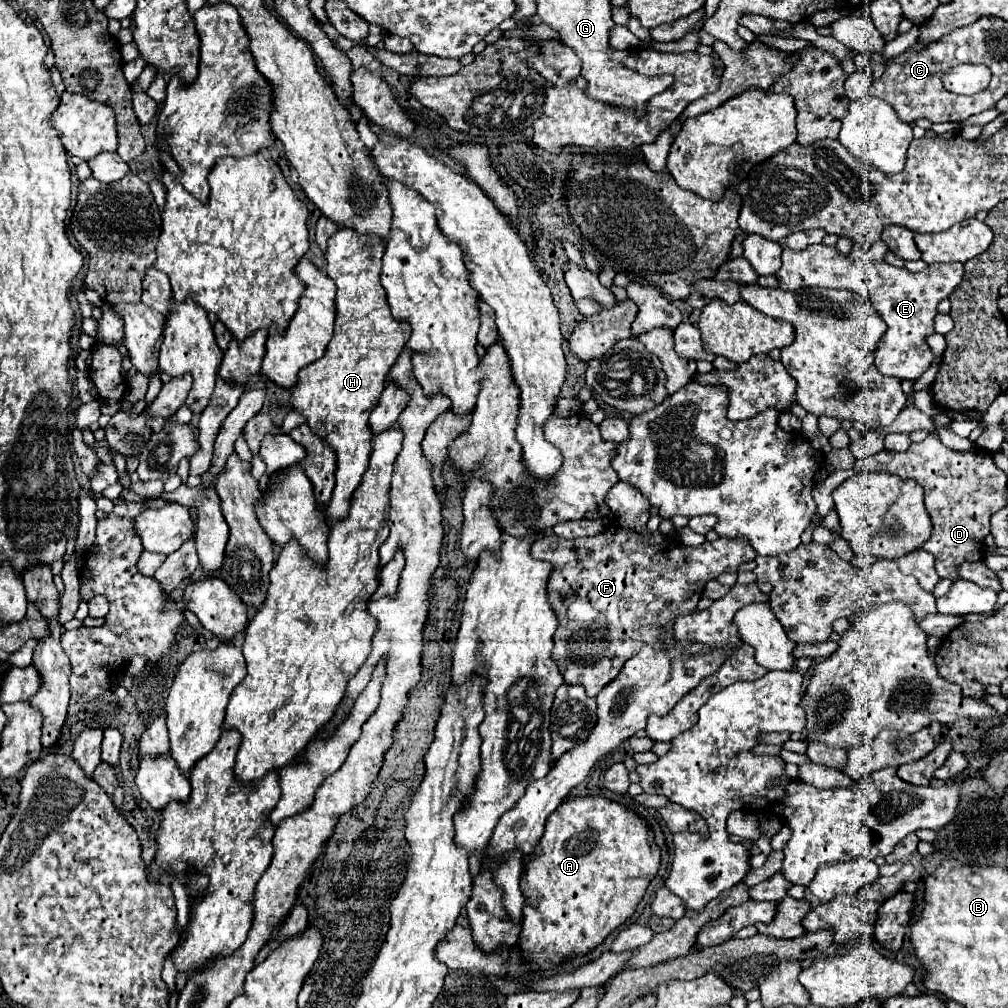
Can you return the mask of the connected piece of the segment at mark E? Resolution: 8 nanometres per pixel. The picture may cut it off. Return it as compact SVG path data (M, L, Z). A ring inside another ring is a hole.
M781 244L781 268L775 278L781 290L797 290L803 286L823 286L823 288L843 288L861 294L871 302L879 316L887 322L887 332L881 336L875 350L875 364L881 374L915 380L933 362L933 352L927 344L927 336L933 330L933 318L937 316L937 304L961 284L963 264L929 264L923 272L911 274L907 268L897 268L881 262L853 260L851 254L841 254L833 246L817 244L805 250L791 250Z

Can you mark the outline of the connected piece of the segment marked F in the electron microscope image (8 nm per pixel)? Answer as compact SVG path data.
M617 482L607 492L607 506L613 514L619 514L619 518L609 524L605 532L593 538L575 540L565 540L547 532L539 536L531 546L533 558L545 560L553 566L547 582L547 598L559 620L557 632L553 636L553 660L557 662L565 682L583 684L589 698L595 698L601 688L621 672L623 664L633 658L643 646L651 646L655 650L677 646L679 642L675 640L671 626L675 624L677 616L695 614L705 584L709 580L715 580L723 572L737 572L739 564L757 558L747 540L717 538L715 542L705 542L697 548L689 548L683 544L661 548L657 544L657 532L649 532L645 526L649 520L651 504L647 504L647 498L631 484Z

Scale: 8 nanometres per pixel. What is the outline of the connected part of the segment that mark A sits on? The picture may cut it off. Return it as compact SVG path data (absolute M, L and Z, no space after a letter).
M585 796L585 798L569 798L563 804L559 804L559 808L547 818L545 824L545 832L541 836L541 840L535 844L533 854L527 858L525 864L525 876L521 882L523 894L527 896L527 908L523 912L523 924L521 924L521 936L519 936L519 948L523 950L523 956L527 958L527 970L541 970L541 968L551 968L553 964L559 964L563 958L567 956L579 956L579 954L587 954L589 950L593 950L595 946L599 946L615 928L619 928L627 918L631 918L631 914L635 912L639 900L645 894L645 888L649 886L649 882L655 878L657 870L661 864L661 854L659 854L659 846L653 840L653 834L649 832L649 828L643 824L643 820L631 812L629 808L625 808L619 802L613 800L605 800L601 796Z

